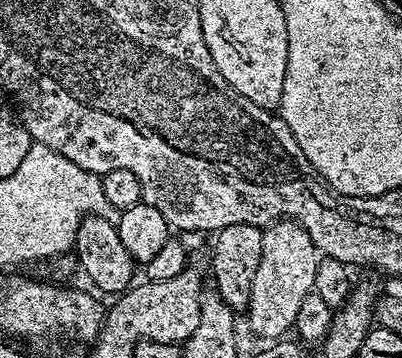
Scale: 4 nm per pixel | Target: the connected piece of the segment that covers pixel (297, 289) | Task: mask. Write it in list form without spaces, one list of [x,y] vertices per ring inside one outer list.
[[[278,220],[269,225],[262,231],[261,241],[263,254],[259,258],[259,270],[255,270],[255,282],[251,284],[247,315],[250,330],[262,336],[265,342],[273,342],[293,328],[299,305],[313,291],[319,253],[307,230],[293,220]]]

